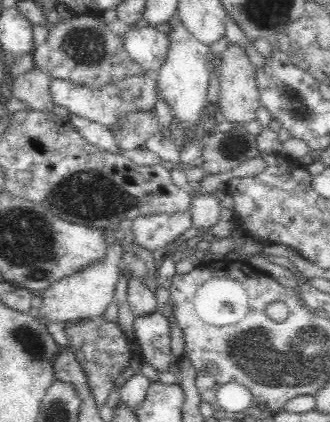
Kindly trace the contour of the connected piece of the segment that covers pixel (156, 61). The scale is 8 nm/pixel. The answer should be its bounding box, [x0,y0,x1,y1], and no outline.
[123,27,173,73]

